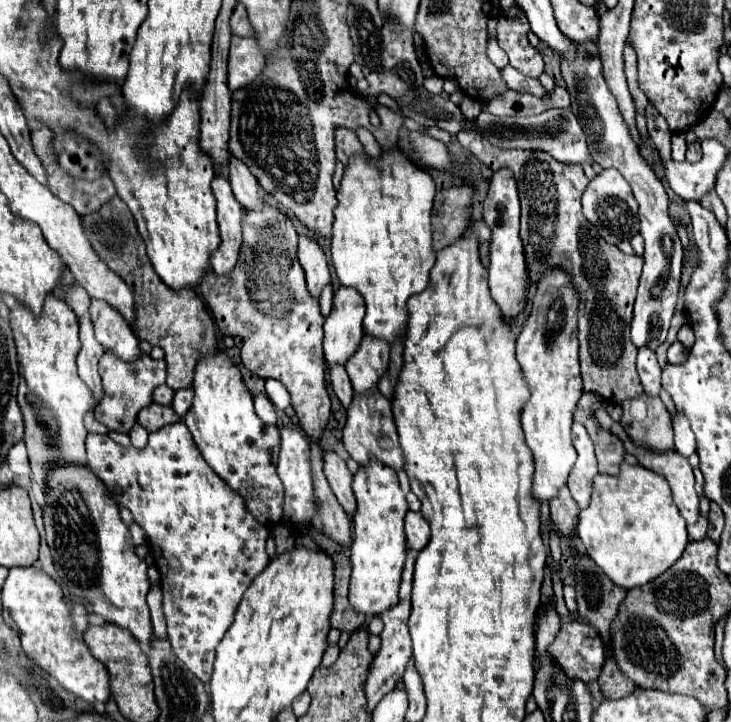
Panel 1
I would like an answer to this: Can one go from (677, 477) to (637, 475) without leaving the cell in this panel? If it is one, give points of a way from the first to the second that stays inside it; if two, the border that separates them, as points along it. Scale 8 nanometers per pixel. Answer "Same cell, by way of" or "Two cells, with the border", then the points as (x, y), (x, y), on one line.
Two cells, with the border (639, 463), (648, 468), (648, 470), (652, 470), (652, 472), (666, 478), (670, 485), (674, 502), (680, 514), (686, 519), (687, 525)

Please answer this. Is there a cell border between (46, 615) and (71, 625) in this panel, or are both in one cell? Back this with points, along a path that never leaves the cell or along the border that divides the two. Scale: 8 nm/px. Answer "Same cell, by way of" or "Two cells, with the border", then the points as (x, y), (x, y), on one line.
Same cell, by way of (59, 622)

